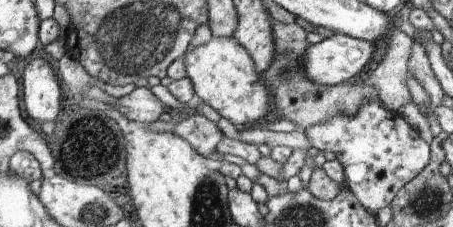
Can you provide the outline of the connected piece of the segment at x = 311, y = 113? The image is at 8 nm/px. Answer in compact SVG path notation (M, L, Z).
M273 21L277 54L271 67L264 72L267 84L272 87L273 103L279 116L283 115L283 119L298 123L299 129L304 130L338 114L354 115L365 99L378 97L377 89L364 81L359 81L356 85L343 82L333 86L312 83L303 70L303 59L309 48L306 34L307 32L296 23L283 24Z

